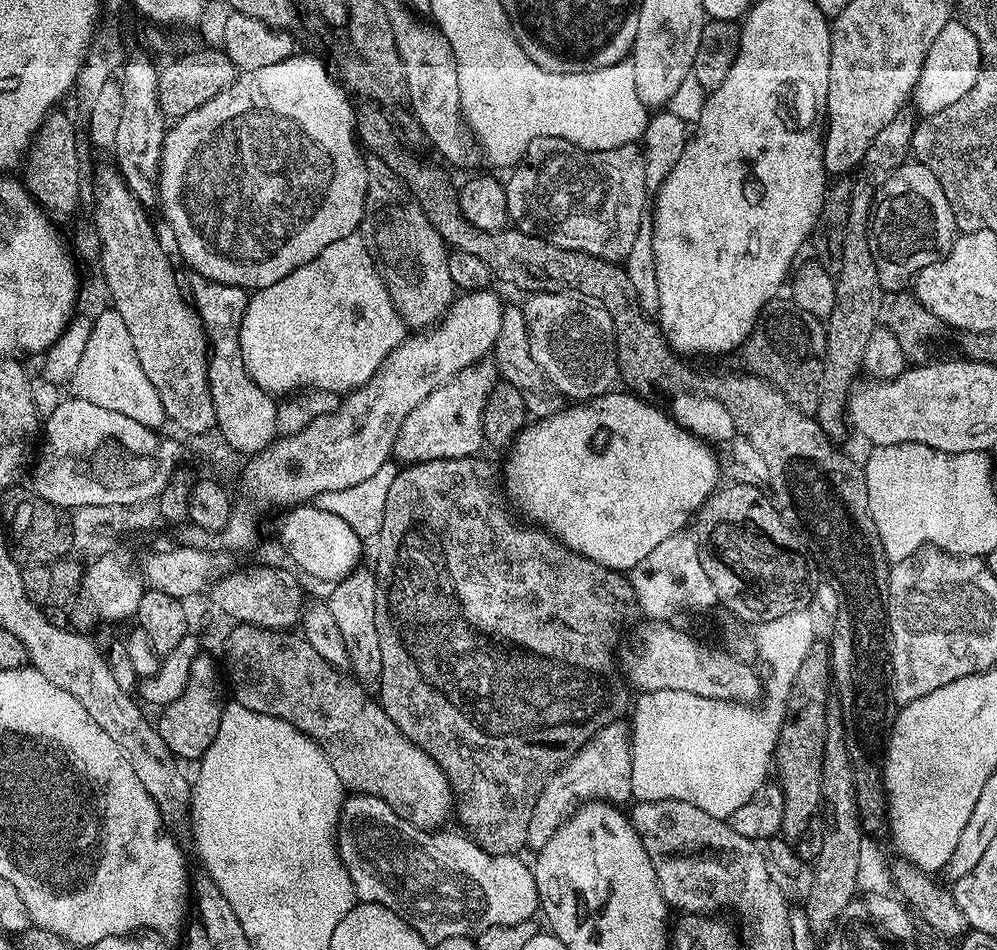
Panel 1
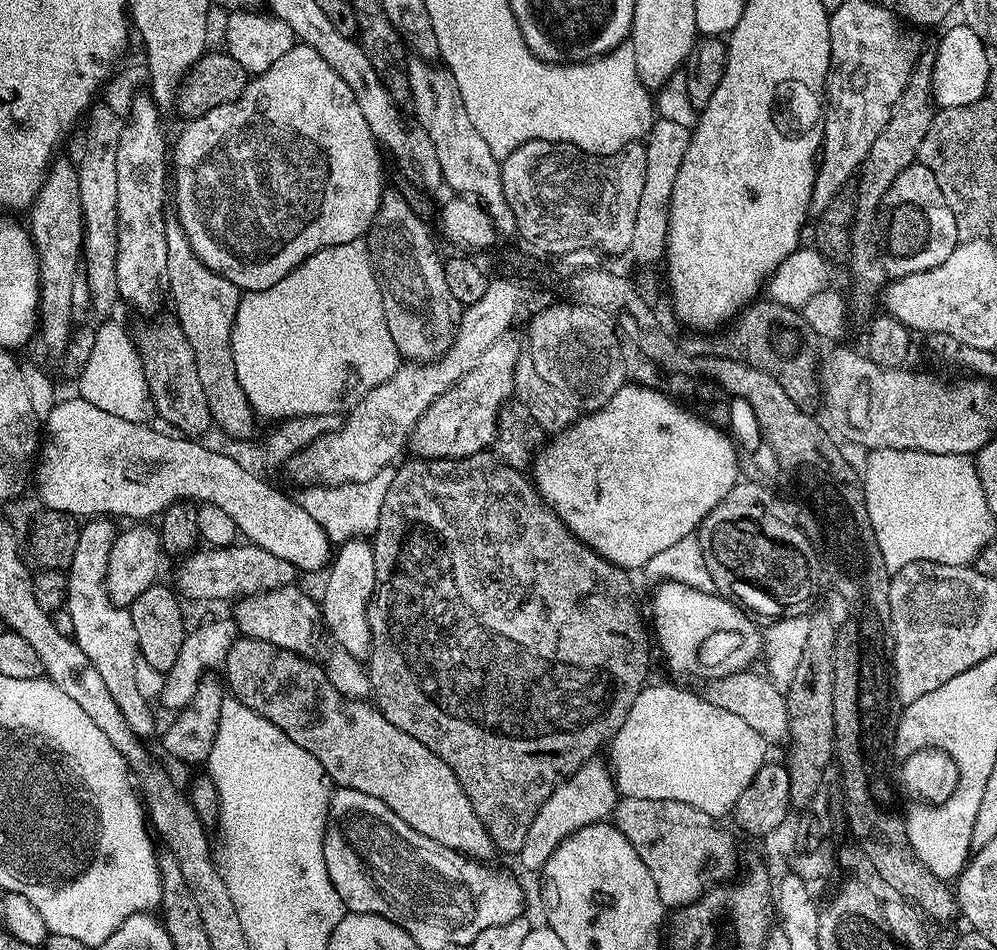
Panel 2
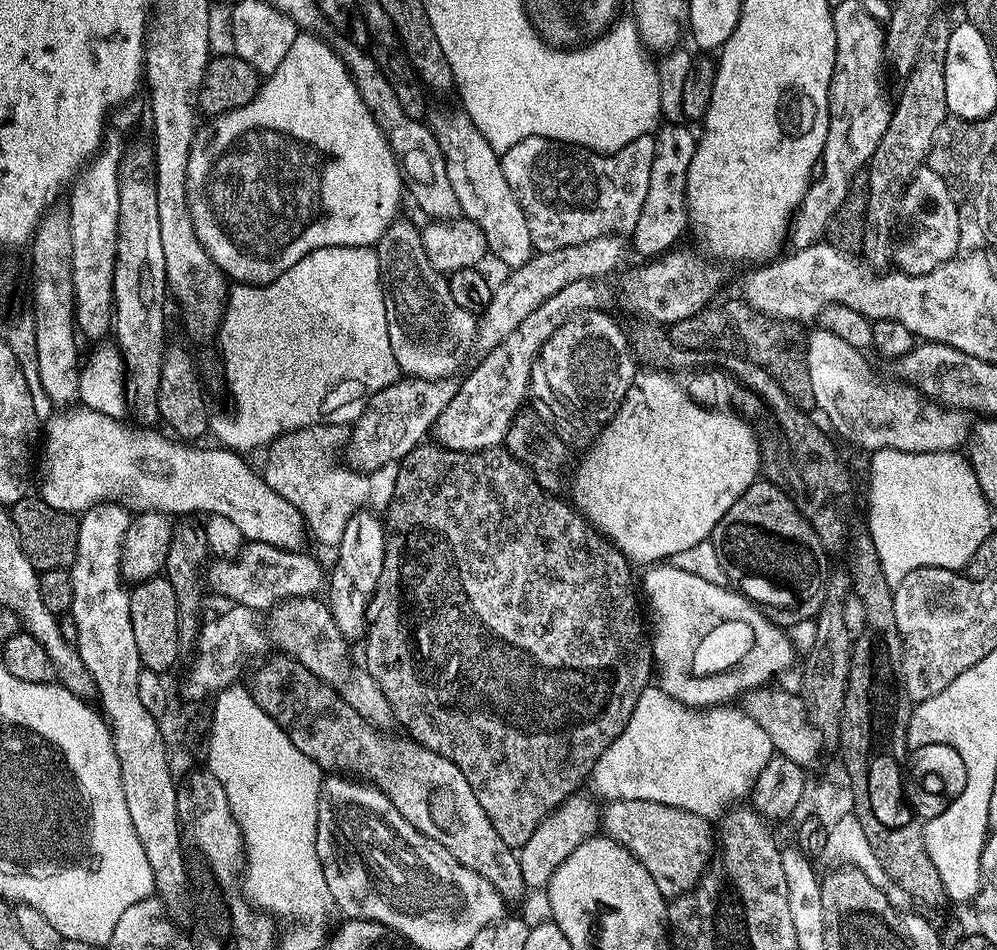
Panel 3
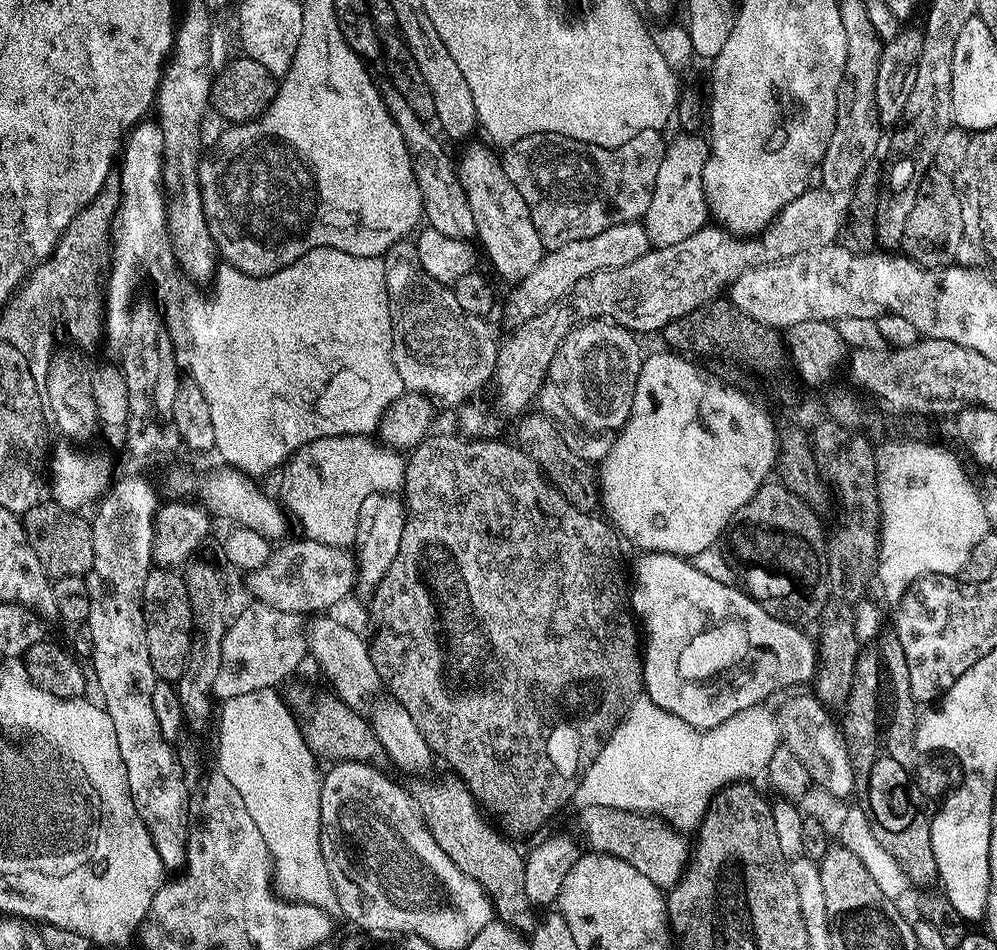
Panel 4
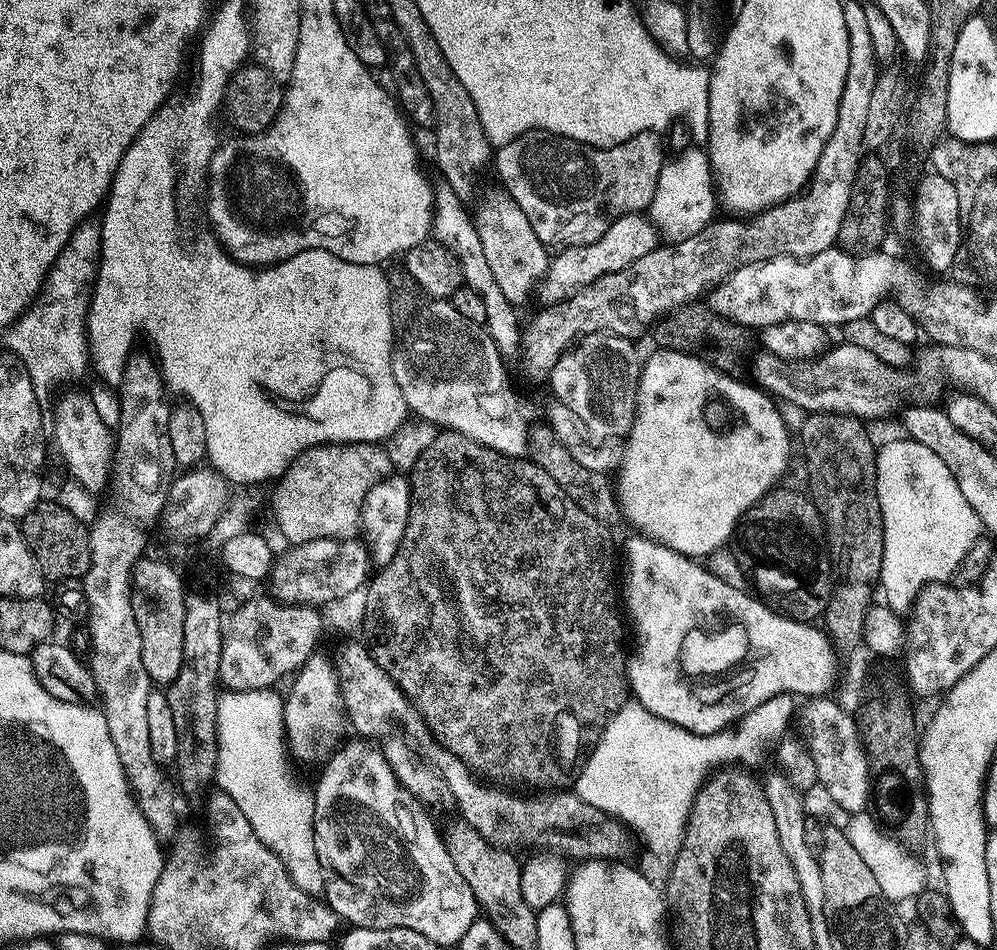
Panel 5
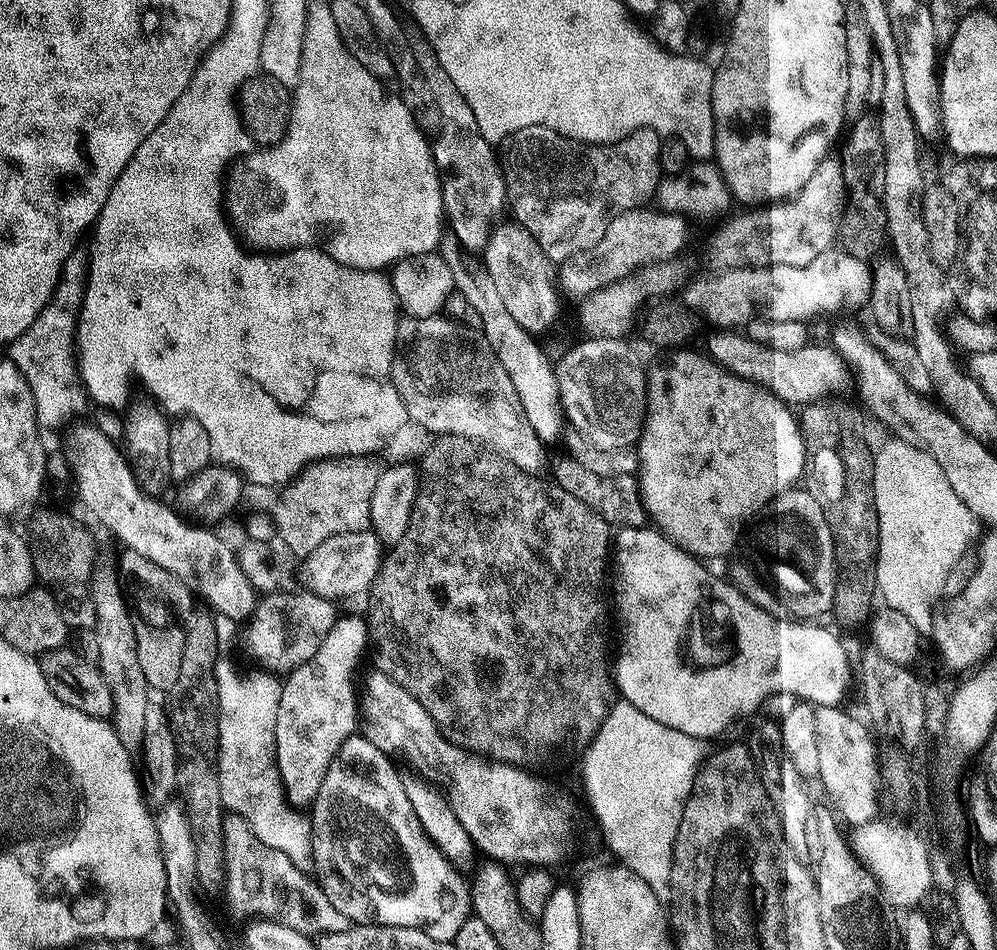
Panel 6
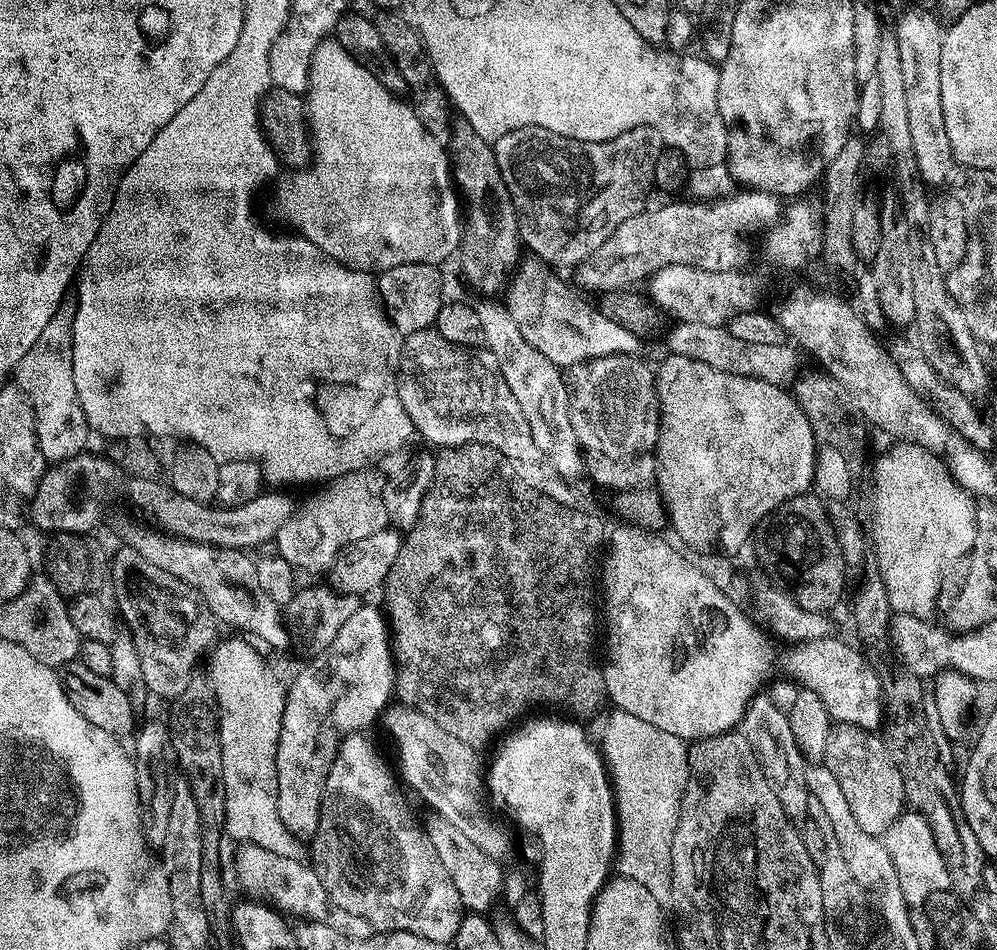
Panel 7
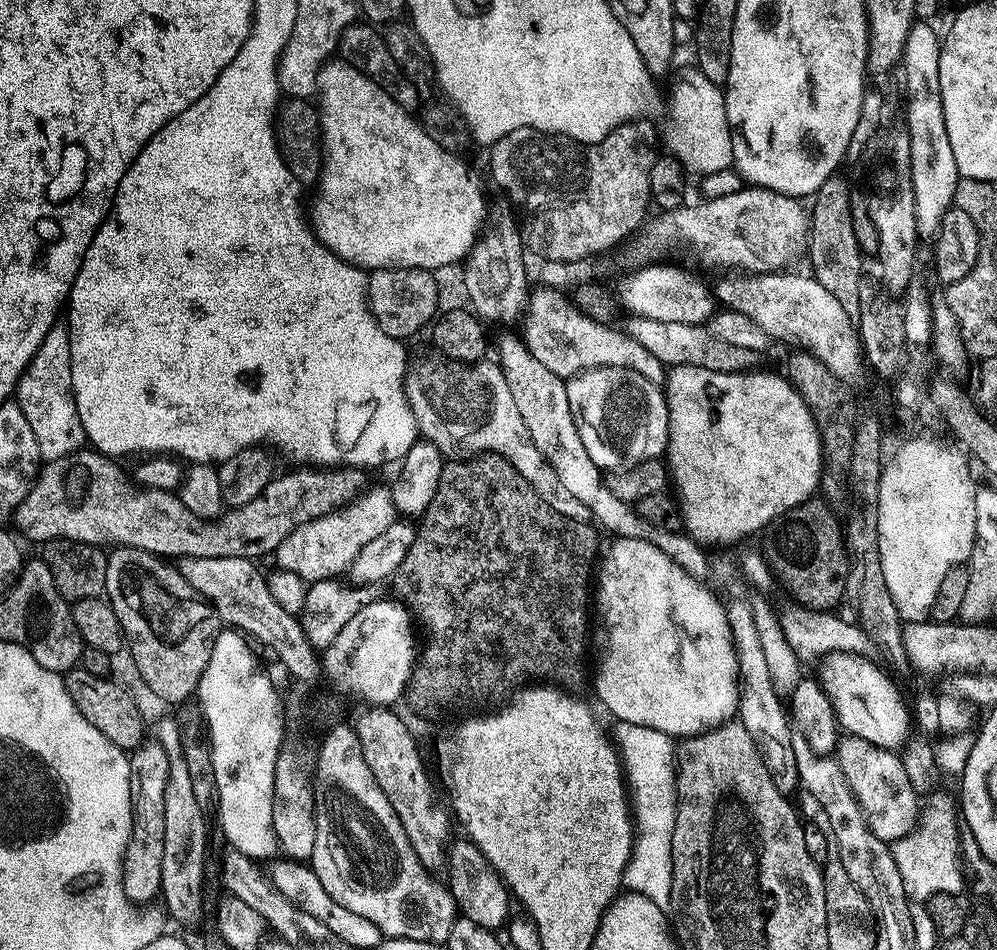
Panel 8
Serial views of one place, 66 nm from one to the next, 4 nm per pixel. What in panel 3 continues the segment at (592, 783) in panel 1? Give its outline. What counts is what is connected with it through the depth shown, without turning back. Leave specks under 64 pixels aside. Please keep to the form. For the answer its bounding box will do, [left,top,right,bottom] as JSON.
[518,794,602,889]

